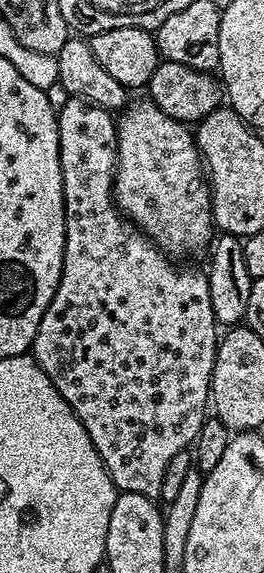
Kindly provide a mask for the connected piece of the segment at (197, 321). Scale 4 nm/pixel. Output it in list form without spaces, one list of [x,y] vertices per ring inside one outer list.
[[[69,96],[56,119],[66,224],[64,263],[54,300],[42,316],[30,353],[50,376],[62,400],[82,420],[82,428],[86,428],[117,491],[156,500],[166,468],[195,443],[210,406],[218,323],[214,304],[210,304],[208,275],[203,269],[175,266],[175,261],[116,207],[112,196],[116,173],[113,115],[103,106]]]

